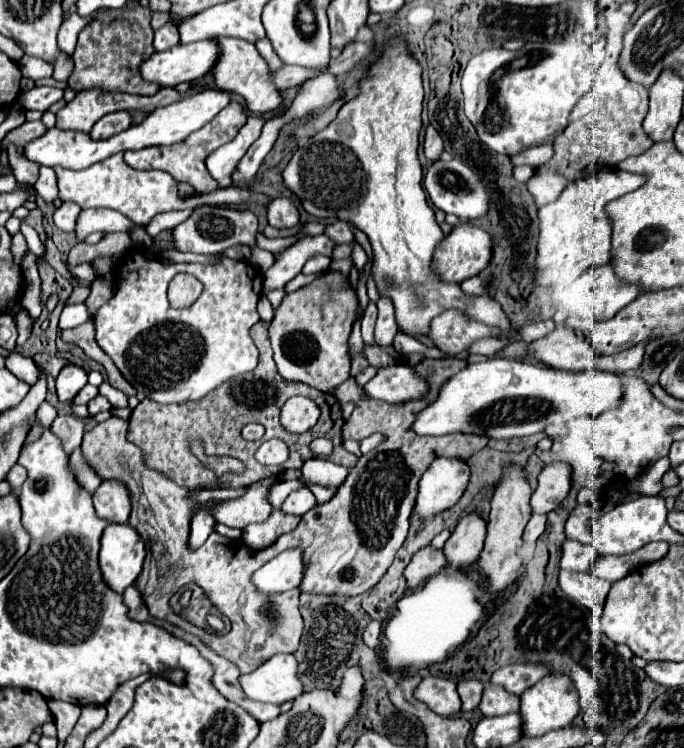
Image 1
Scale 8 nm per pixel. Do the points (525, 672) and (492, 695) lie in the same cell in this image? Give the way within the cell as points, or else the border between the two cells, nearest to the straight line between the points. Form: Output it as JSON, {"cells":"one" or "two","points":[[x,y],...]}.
{"cells":"two","points":[[490,683],[502,686],[503,688],[505,688],[505,690],[507,690],[507,692],[520,696]]}

